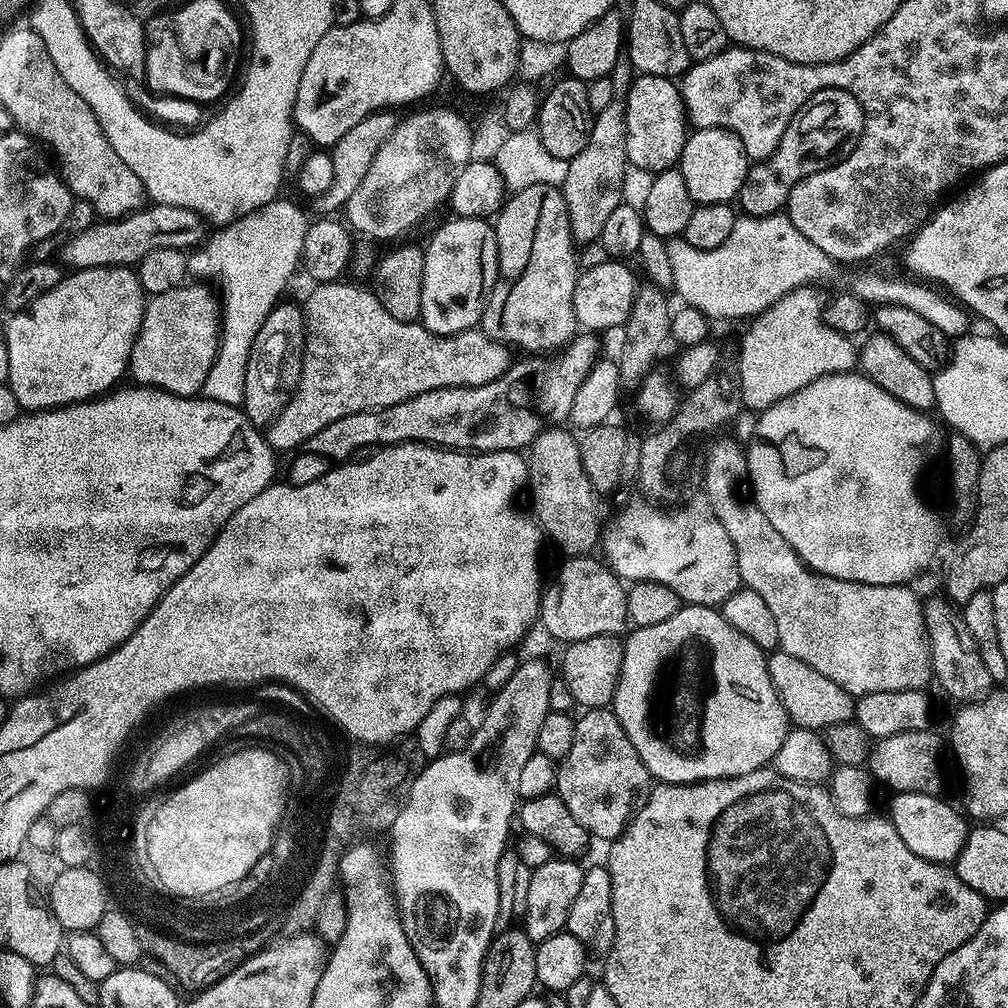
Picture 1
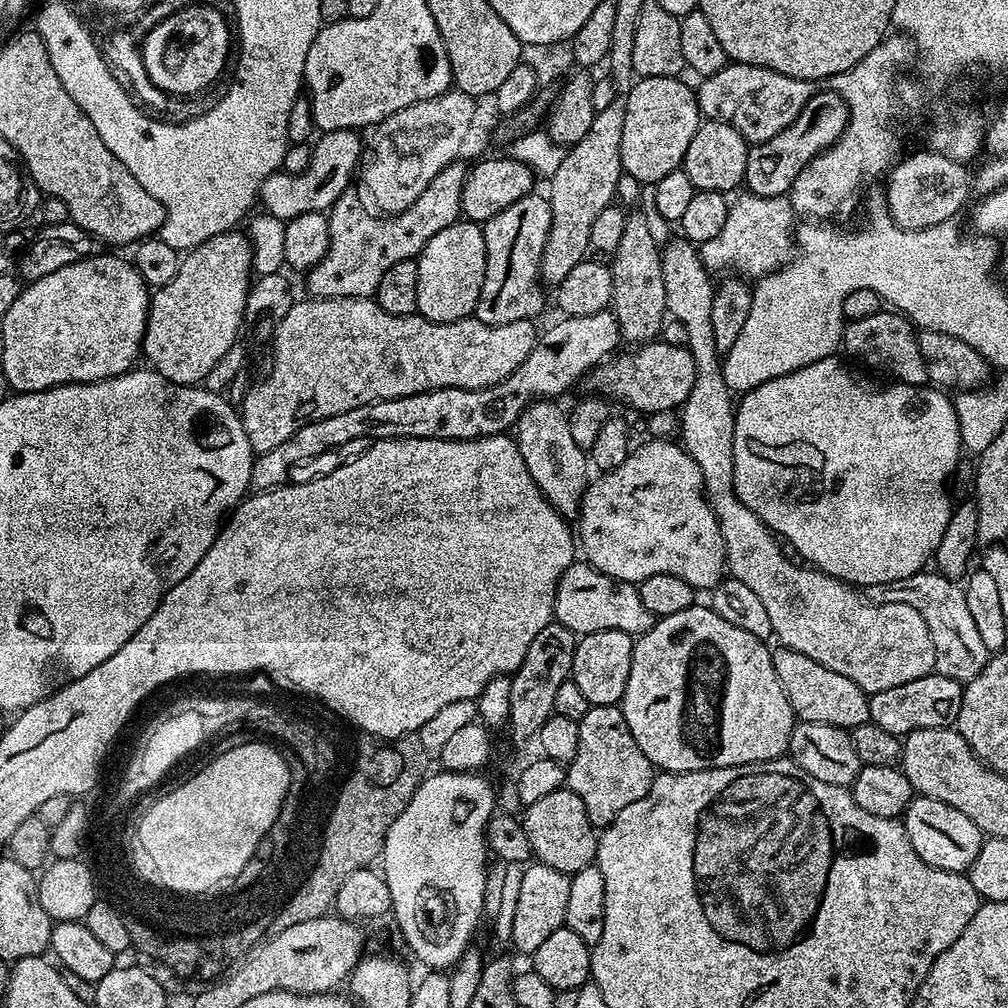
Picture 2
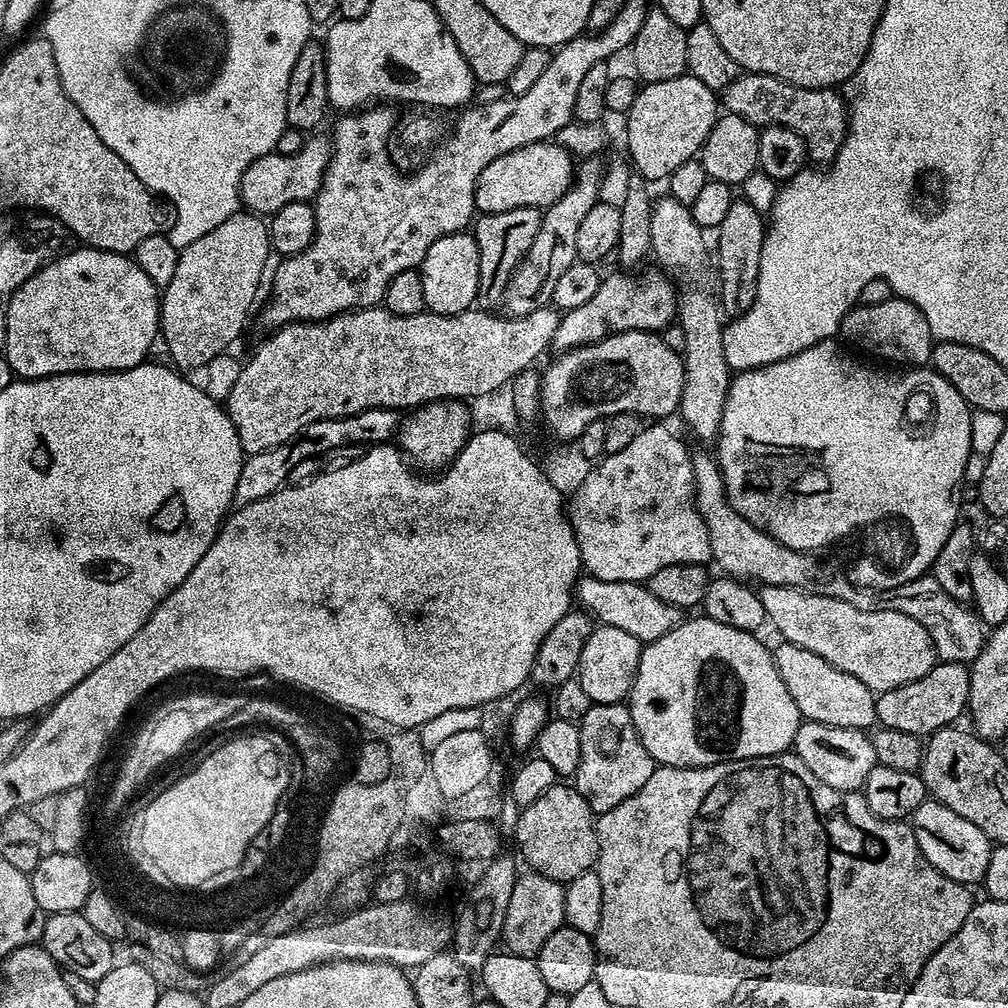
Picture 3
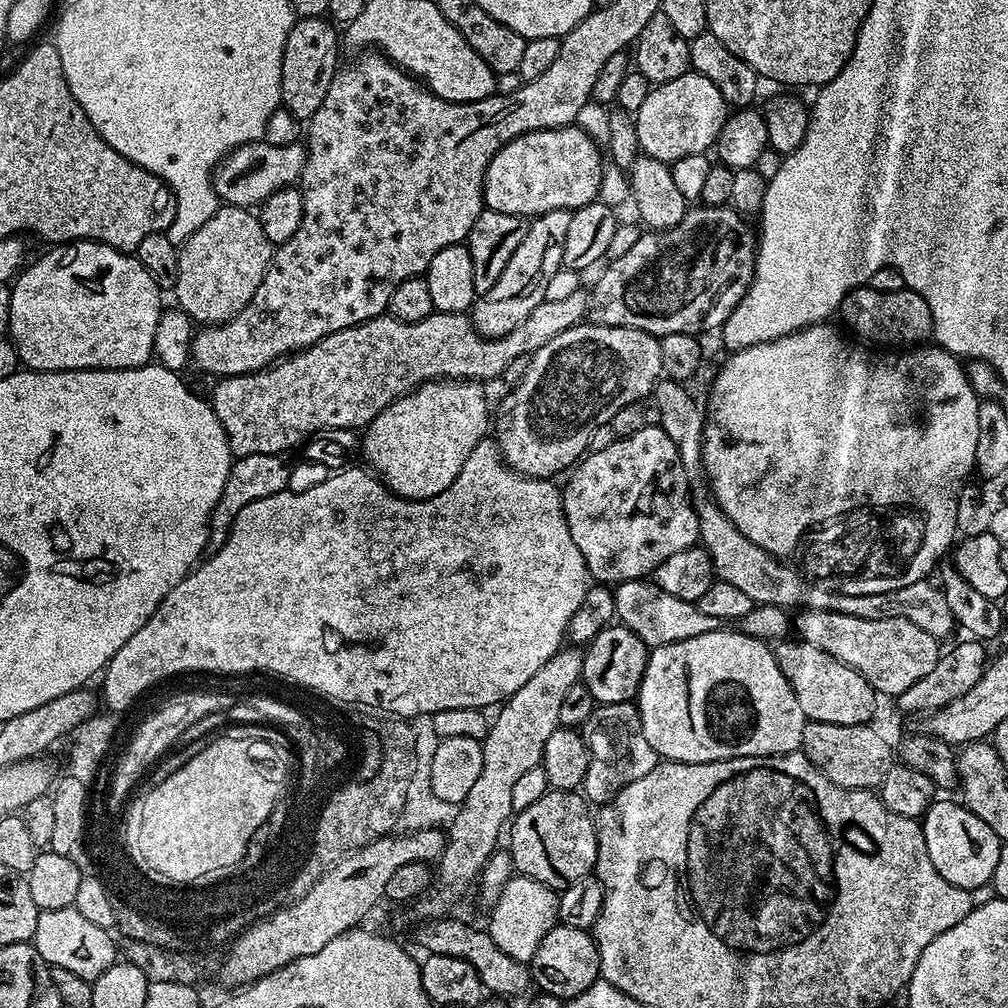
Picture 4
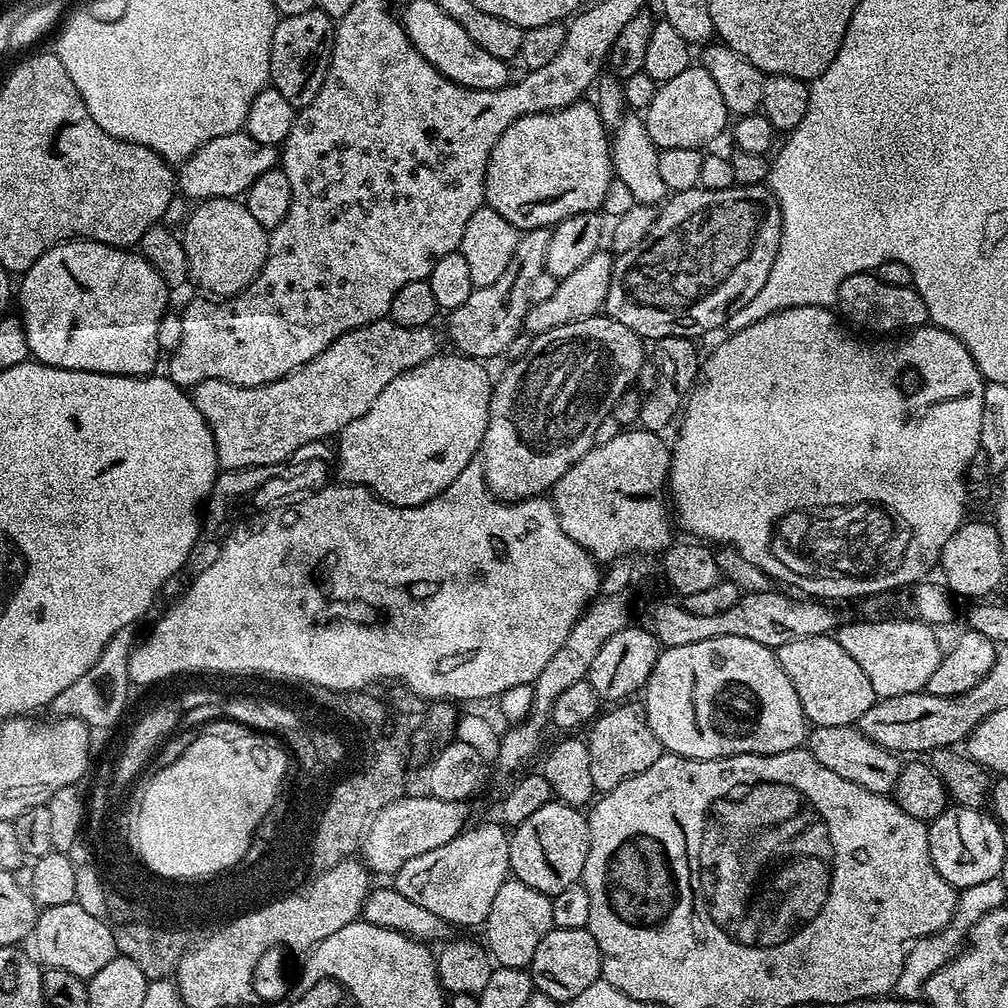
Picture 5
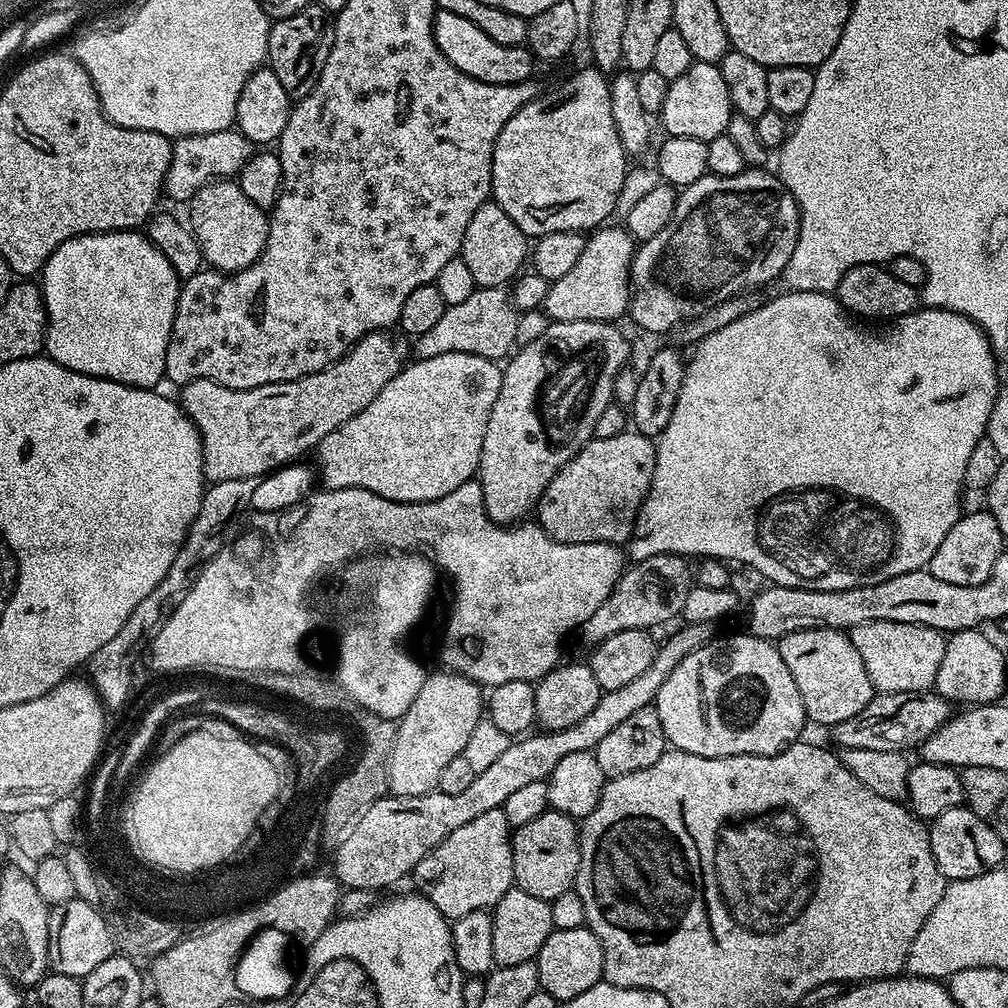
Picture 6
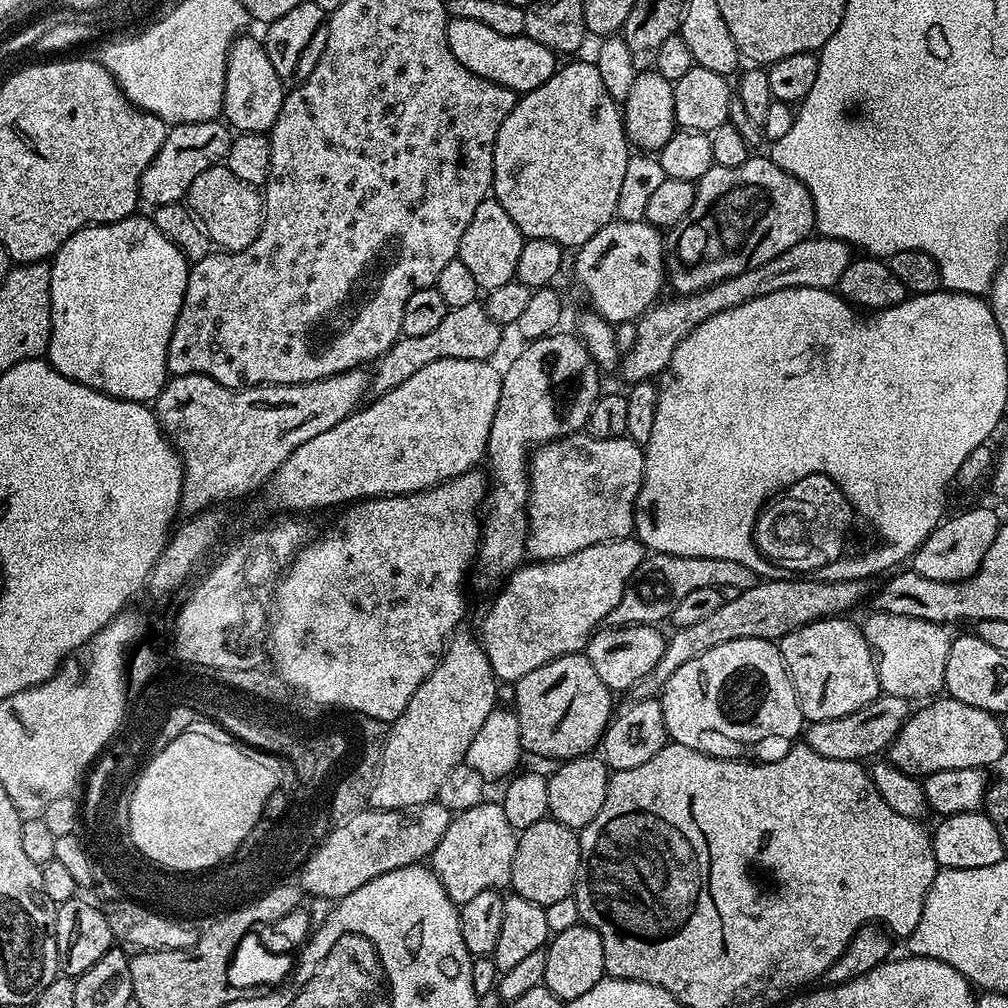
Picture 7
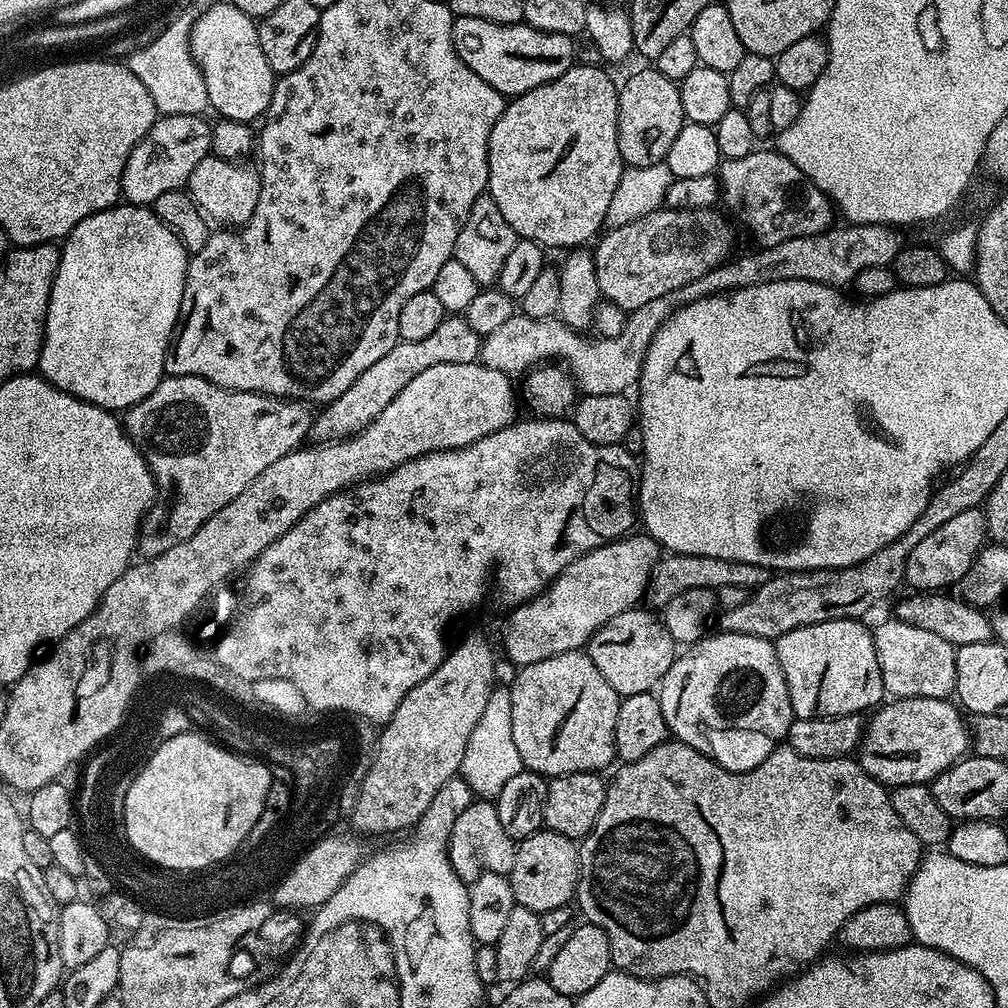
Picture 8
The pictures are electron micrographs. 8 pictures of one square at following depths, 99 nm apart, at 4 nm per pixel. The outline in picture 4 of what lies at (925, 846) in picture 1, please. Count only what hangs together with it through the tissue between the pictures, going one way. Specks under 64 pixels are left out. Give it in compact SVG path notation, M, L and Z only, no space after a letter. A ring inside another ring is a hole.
M937 799L925 810L922 827L926 850L930 850L930 862L934 862L934 870L938 870L946 882L971 890L991 881L994 866L998 866L1002 841L990 826L986 826L986 822L982 822L982 818L965 808L963 803Z

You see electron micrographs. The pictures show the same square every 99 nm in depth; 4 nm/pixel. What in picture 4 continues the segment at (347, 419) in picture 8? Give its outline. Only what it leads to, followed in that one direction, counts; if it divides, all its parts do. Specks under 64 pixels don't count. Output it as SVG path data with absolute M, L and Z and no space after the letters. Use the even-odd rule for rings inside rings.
M569 209L550 210L546 214L535 217L529 223L526 238L514 250L510 262L506 262L506 270L502 270L502 278L486 290L486 294L476 297L470 309L472 325L488 337L489 340L497 340L510 330L515 330L530 318L530 310L538 306L546 294L546 286L553 274L564 267L564 247L566 246L566 226L570 226L572 212Z

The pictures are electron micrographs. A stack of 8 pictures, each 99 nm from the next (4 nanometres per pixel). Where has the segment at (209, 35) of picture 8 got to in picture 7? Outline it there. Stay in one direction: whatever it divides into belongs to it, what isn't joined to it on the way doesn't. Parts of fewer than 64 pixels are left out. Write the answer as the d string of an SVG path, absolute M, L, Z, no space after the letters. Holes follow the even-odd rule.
M248 35L237 36L232 42L232 49L228 52L222 116L237 133L268 134L271 133L274 122L278 118L278 110L282 110L286 85L280 81L278 74L274 74L274 66L270 66L270 58L266 58L263 43L257 37L255 40Z

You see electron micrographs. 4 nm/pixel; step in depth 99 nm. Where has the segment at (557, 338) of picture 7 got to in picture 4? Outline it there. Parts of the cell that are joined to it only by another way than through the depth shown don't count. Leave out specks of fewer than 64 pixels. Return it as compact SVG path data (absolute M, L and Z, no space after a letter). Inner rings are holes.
M581 322L572 328L562 330L558 338L550 338L546 346L539 348L537 352L532 353L532 361L526 369L526 374L516 385L509 387L504 396L504 401L500 404L500 409L494 412L494 439L496 445L500 448L500 455L504 457L505 464L515 472L521 472L524 476L538 476L541 478L556 478L556 475L565 468L571 469L588 452L588 443L590 434L598 430L598 426L611 424L612 419L618 410L624 406L630 406L631 403L641 403L647 401L656 388L656 384L664 376L664 367L662 366L662 350L657 337L649 332L634 330L633 328L623 328L622 326L602 326L591 322Z

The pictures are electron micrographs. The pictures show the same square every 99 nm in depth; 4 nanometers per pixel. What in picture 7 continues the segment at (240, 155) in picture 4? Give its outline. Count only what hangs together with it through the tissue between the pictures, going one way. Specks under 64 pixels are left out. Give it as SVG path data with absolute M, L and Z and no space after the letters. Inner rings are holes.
M219 119L171 125L166 142L162 142L162 150L154 154L140 179L141 201L148 206L181 203L188 195L190 182L194 182L202 170L212 168L227 157L232 137L229 125Z

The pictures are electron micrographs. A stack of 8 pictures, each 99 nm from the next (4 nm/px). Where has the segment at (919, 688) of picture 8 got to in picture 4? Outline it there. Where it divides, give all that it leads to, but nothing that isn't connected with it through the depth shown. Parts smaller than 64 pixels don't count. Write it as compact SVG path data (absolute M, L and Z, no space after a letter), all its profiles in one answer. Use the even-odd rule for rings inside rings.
M800 610L794 616L794 632L799 639L826 650L838 662L858 670L862 678L881 697L895 698L918 678L926 678L942 654L937 637L918 630L914 622L902 618L850 618L850 614L834 614L830 610Z

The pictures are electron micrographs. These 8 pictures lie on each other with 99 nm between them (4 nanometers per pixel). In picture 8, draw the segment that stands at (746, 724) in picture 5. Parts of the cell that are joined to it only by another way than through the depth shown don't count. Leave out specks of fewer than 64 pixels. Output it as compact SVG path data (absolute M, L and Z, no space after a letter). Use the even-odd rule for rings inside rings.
M717 631L681 651L660 681L658 695L669 733L703 756L709 756L723 768L743 766L750 769L761 764L787 737L794 719L790 694L786 678L782 674L782 666L778 662L775 643L754 638L750 634Z

